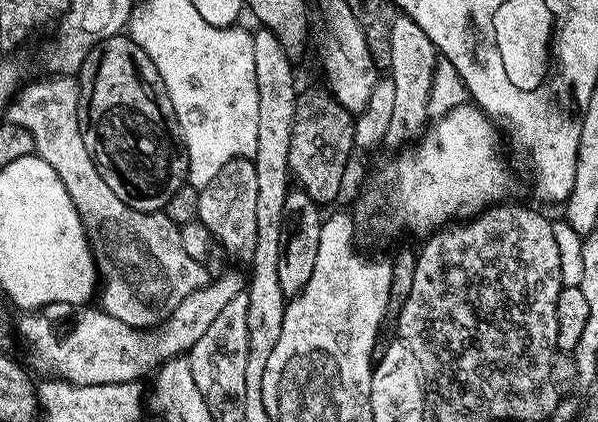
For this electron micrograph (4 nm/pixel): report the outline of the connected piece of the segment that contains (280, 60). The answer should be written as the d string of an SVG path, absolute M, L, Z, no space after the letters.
M259 27L252 32L253 39L253 63L255 65L255 73L257 75L257 151L253 158L256 167L258 180L258 196L257 196L257 247L253 251L253 259L249 262L249 269L251 269L251 277L249 273L249 280L245 285L245 292L249 299L249 313L247 315L247 322L249 323L249 360L245 362L245 385L255 385L255 377L259 377L259 373L265 375L265 368L263 368L263 357L269 357L272 353L273 347L277 343L277 339L283 330L283 320L285 319L285 311L287 310L288 298L283 296L281 291L281 283L277 283L277 259L281 255L281 243L283 242L283 222L285 220L285 203L287 202L287 194L289 188L292 186L293 178L291 175L291 168L289 167L289 139L293 135L293 123L295 122L295 99L297 96L297 88L295 89L295 69L293 66L293 58L285 55L285 47L281 47L281 39L277 39L277 35L273 35L273 31Z

